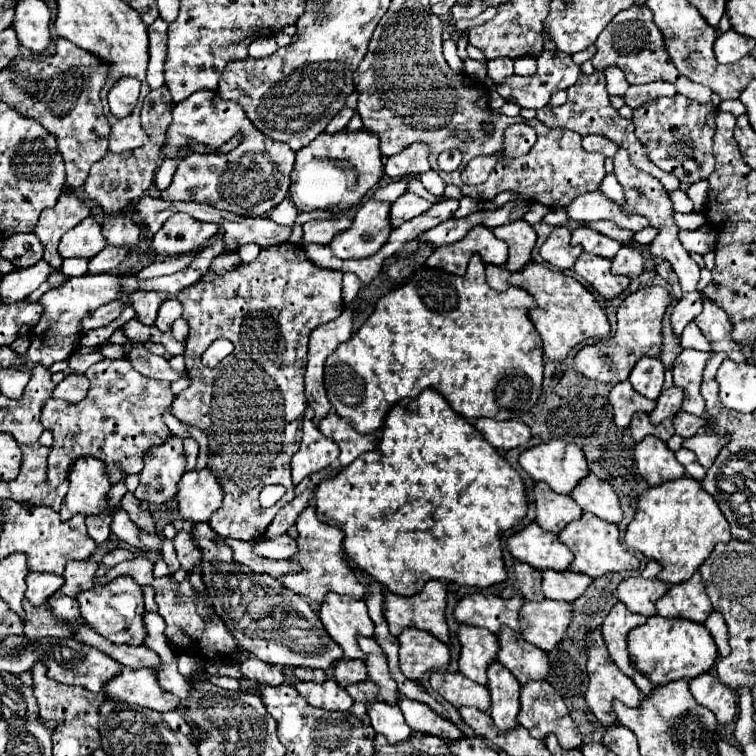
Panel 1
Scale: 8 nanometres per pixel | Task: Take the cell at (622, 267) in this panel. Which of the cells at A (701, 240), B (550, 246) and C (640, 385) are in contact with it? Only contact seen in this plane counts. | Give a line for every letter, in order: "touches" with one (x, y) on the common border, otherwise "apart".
A: apart
B: apart
C: apart

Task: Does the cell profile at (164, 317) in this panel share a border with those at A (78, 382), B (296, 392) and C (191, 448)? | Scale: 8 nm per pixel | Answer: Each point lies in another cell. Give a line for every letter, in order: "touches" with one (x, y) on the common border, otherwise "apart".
A: apart
B: touches (181, 305)
C: apart

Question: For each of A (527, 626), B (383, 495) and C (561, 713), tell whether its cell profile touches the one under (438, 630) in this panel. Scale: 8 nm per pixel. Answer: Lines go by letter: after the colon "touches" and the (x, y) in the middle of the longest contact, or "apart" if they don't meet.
A: apart
B: touches (418, 592)
C: apart

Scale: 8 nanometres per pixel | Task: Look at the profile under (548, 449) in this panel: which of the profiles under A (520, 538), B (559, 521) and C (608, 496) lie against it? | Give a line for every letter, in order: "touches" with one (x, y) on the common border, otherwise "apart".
A: apart
B: touches (552, 489)
C: touches (579, 482)

